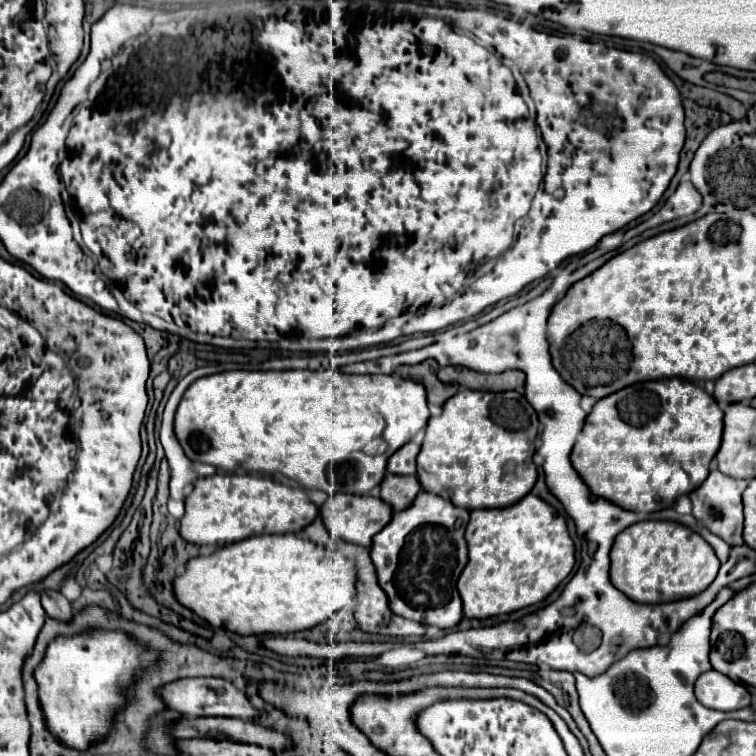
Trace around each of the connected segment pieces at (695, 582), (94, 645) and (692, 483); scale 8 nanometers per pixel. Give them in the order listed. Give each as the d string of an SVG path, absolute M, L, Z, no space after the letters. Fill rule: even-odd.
M640 521L634 523L632 527L626 527L626 531L622 531L614 541L614 547L610 551L610 561L612 561L610 567L612 583L622 593L630 595L630 599L634 599L636 603L666 603L672 599L696 595L716 579L720 569L720 561L714 549L690 527L674 521Z
M86 629L74 635L54 637L42 661L34 669L38 683L38 703L44 713L46 729L58 743L74 751L88 751L92 745L108 739L116 717L130 703L128 691L136 687L142 675L162 663L162 653L148 647L126 631Z
M670 377L636 383L596 401L574 445L572 465L594 495L610 499L624 509L638 511L644 505L654 505L658 511L672 507L680 495L688 495L706 479L710 459L720 447L722 417L724 413L716 399L688 379Z

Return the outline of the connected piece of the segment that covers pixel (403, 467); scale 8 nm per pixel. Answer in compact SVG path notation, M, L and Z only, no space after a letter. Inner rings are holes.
M420 439L408 441L400 451L388 459L388 471L398 475L416 475L416 455L420 451Z

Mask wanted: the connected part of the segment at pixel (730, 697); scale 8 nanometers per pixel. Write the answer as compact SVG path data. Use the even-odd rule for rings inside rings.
M714 669L700 675L700 679L694 685L694 693L696 699L708 709L734 711L750 705L748 689Z

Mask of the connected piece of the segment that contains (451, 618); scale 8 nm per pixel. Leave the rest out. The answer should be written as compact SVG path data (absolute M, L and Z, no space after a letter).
M422 489L408 509L394 513L392 521L374 535L370 557L376 565L380 587L386 591L390 609L396 615L440 629L450 629L462 619L462 599L456 591L456 579L468 563L464 539L468 519L468 509L460 509L442 495Z

